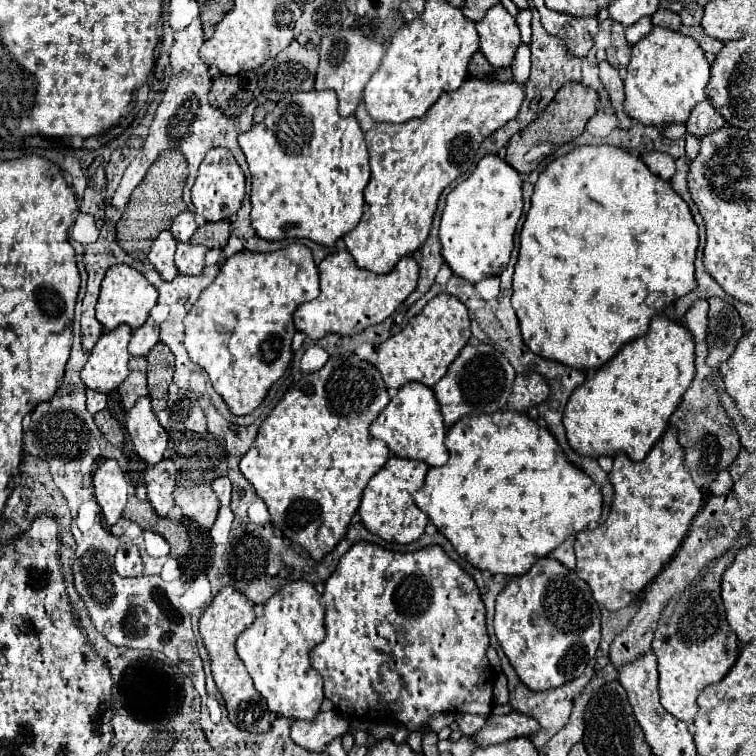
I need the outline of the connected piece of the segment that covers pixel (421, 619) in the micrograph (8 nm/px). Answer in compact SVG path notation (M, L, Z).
M357 542L341 556L335 572L325 582L321 604L325 608L327 636L321 644L317 644L311 650L311 662L313 662L313 668L325 680L325 698L329 698L335 704L337 712L343 714L345 718L355 720L355 718L389 716L389 718L403 722L411 732L415 732L415 730L427 730L429 718L437 712L469 712L469 714L477 714L485 718L491 714L495 702L493 702L493 670L487 660L489 634L485 626L485 604L475 586L475 580L455 560L451 560L441 546L433 544L417 552L391 552L377 544Z

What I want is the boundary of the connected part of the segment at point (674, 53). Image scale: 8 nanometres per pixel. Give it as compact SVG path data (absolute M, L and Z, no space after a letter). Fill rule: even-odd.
M653 26L651 32L641 38L631 52L625 78L625 112L645 126L667 126L669 122L687 122L691 108L705 100L705 86L709 84L709 62L703 56L701 46L681 32L667 30L663 26Z

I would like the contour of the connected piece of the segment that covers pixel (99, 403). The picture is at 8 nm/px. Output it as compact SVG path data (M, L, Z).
M87 390L87 410L89 410L91 414L101 412L105 406L107 406L105 394L101 394L101 392L97 392L97 390Z

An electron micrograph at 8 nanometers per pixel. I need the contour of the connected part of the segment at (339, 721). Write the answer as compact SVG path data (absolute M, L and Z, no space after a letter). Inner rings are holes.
M333 710L317 712L317 718L313 722L291 720L293 742L315 752L323 752L325 744L329 744L337 736L343 736L345 732L347 732L347 720Z

